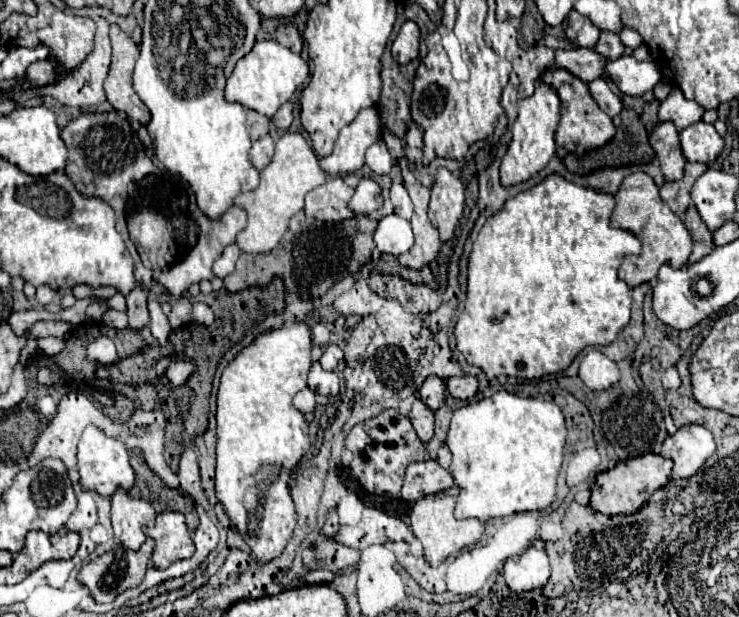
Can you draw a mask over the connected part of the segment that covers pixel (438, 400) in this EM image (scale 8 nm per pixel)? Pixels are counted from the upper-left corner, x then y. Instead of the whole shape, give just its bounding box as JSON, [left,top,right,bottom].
[419,374,447,410]

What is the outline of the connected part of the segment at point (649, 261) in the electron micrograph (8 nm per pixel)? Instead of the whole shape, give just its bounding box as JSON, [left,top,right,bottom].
[611,172,691,286]

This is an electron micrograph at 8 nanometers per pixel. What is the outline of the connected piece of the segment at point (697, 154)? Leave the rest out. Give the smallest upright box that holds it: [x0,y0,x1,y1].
[681,122,723,162]

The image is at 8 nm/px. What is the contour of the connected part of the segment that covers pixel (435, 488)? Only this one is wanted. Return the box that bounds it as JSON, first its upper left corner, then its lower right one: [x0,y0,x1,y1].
[401,460,455,502]

